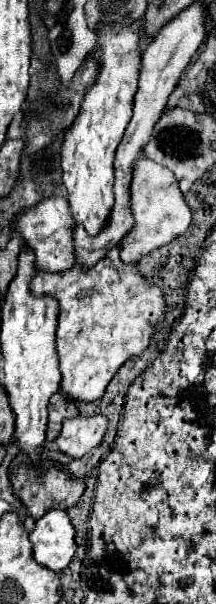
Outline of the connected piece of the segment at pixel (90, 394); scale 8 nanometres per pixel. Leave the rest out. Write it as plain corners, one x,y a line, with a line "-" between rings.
118,247
108,251
104,259
100,259
88,271
80,271
80,267
72,267
68,271
48,275
46,271
38,271
32,277
30,289
32,295
50,295
60,303
58,327
56,327
56,353
58,353
58,369
62,375
60,391
70,399
80,401
96,401
104,395
106,385
118,371
118,367
128,361
132,355
144,353
150,343
150,335
154,335
162,327
164,319
164,299
162,291
154,285
148,285
144,277
136,271
136,265
126,265
118,257

